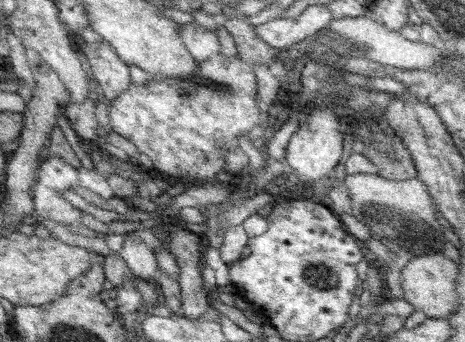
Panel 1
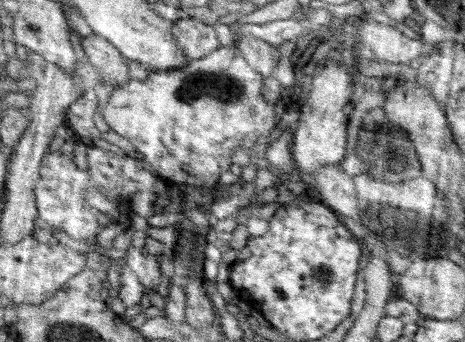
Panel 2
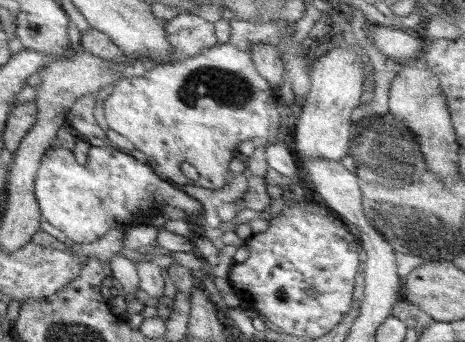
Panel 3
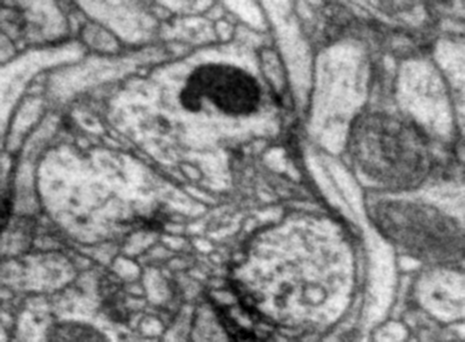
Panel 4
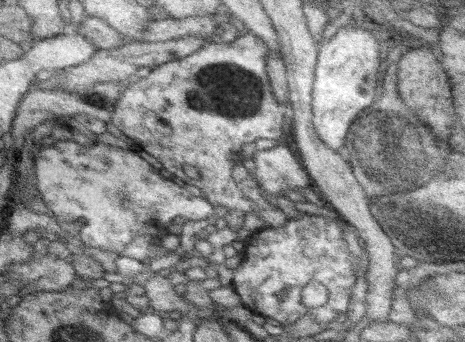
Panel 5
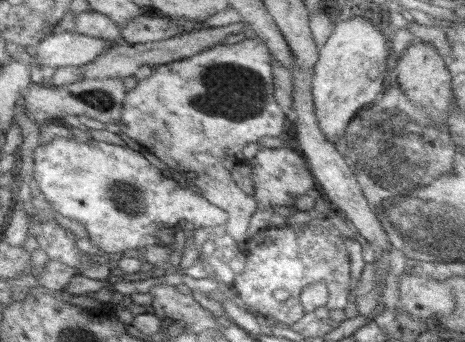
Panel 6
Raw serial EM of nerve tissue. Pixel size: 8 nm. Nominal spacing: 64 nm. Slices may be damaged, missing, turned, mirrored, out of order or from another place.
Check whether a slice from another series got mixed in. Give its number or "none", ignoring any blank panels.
none

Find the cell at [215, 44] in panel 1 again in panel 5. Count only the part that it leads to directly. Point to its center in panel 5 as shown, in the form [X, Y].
[159, 30]

